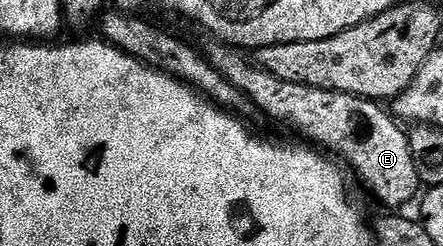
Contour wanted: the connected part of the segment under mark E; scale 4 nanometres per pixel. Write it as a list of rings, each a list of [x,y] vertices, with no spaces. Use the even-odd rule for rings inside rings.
[[[208,40],[208,43],[202,46],[202,53],[208,63],[214,68],[218,68],[218,72],[222,72],[222,76],[231,86],[241,90],[252,101],[252,105],[257,111],[265,110],[270,117],[277,118],[278,121],[285,122],[288,126],[293,126],[304,137],[301,139],[311,140],[317,147],[327,151],[329,155],[335,156],[337,159],[339,159],[338,157],[345,158],[352,165],[353,172],[364,181],[365,188],[382,205],[404,206],[407,202],[414,201],[413,203],[415,203],[417,201],[422,190],[422,183],[411,152],[409,131],[389,111],[388,115],[380,107],[383,105],[379,101],[359,98],[346,92],[319,90],[302,84],[290,84],[290,80],[278,80],[278,76],[270,76],[270,72],[266,72],[261,66],[256,65],[243,49],[219,40]]]

